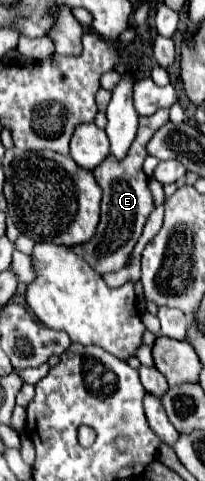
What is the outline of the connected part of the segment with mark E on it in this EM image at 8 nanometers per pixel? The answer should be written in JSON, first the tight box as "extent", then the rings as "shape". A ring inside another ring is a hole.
{"extent":[71,108,169,272],"shape":[[[161,108],[153,116],[141,116],[141,124],[137,130],[137,138],[133,140],[125,160],[117,160],[113,154],[109,154],[95,170],[93,176],[97,184],[103,190],[103,200],[101,200],[101,220],[97,226],[95,236],[79,246],[71,246],[77,256],[81,256],[95,272],[99,270],[121,270],[125,266],[125,260],[133,246],[137,244],[137,238],[141,236],[141,230],[145,226],[145,220],[149,212],[153,210],[153,200],[147,188],[147,174],[143,172],[143,160],[147,158],[145,144],[153,138],[153,132],[161,128],[169,120],[169,110]]]}

